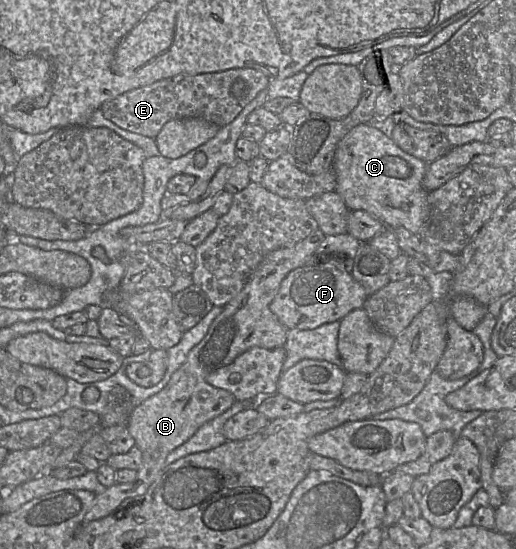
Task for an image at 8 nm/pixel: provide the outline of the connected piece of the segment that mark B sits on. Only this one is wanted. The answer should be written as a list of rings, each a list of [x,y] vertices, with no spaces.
[[[318,228],[302,241],[270,252],[258,265],[243,289],[222,307],[221,313],[214,319],[205,337],[190,350],[185,361],[172,374],[164,388],[133,409],[126,427],[135,441],[135,446],[142,453],[142,462],[137,470],[137,478],[131,483],[115,483],[106,488],[103,493],[96,495],[91,507],[83,518],[82,524],[88,524],[91,521],[104,518],[110,514],[117,514],[118,511],[116,510],[124,500],[144,495],[151,484],[157,479],[160,472],[167,466],[166,457],[168,454],[192,437],[203,424],[224,413],[233,405],[236,401],[233,394],[210,385],[206,380],[209,374],[231,364],[239,355],[251,348],[274,349],[285,345],[287,328],[271,312],[270,304],[277,295],[282,280],[290,271],[308,263],[325,236]]]

